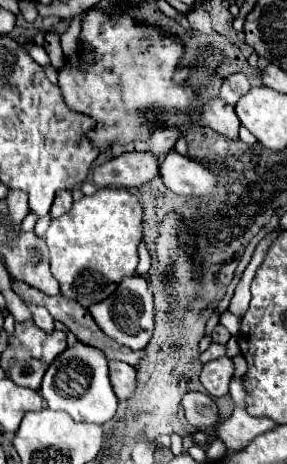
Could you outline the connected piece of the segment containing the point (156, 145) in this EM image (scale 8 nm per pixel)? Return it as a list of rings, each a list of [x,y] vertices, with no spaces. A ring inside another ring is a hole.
[[[165,128],[165,130],[157,130],[153,132],[151,140],[149,142],[131,142],[127,146],[121,146],[121,144],[115,144],[111,148],[111,156],[119,156],[119,154],[125,154],[125,152],[149,152],[153,156],[165,156],[169,150],[173,150],[175,142],[183,136],[183,132],[179,128]]]

